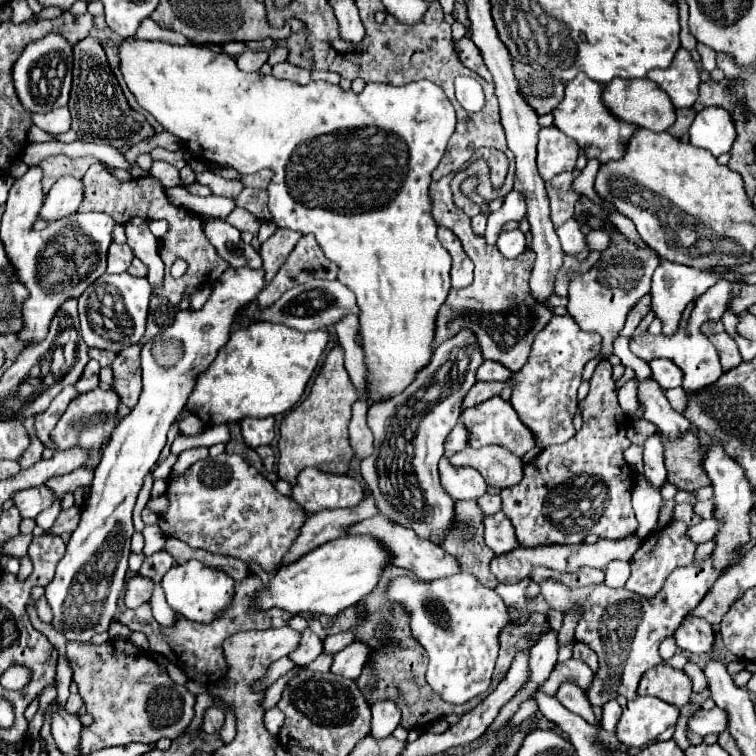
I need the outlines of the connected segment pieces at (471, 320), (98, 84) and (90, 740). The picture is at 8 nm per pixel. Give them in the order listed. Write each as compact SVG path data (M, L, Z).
M446 175L440 181L430 183L428 195L432 201L432 217L438 225L444 225L450 231L454 231L454 235L462 241L464 251L472 259L476 269L472 285L464 289L452 289L446 303L442 305L436 323L434 349L438 347L438 343L442 343L442 339L448 339L460 329L472 329L480 339L480 347L486 359L494 359L506 365L510 371L520 371L522 365L528 361L534 337L552 319L552 309L540 305L528 287L530 271L534 267L534 251L526 249L520 257L506 259L496 245L486 245L484 239L478 239L472 233L468 215L462 213L452 201L450 179L452 177Z
M86 37L74 45L72 73L74 73L74 81L72 81L68 109L72 113L72 129L78 133L80 141L104 143L104 145L120 149L120 147L130 147L154 135L154 129L144 119L144 115L130 109L98 39Z
M110 639L104 645L92 643L68 643L66 647L68 659L74 671L74 681L78 683L80 697L84 699L86 711L92 715L92 723L82 729L82 753L90 755L90 751L98 751L112 745L128 745L132 741L140 743L156 743L162 737L176 739L186 731L194 717L196 697L184 687L174 683L168 677L166 667L156 665L144 651L138 653L138 647L124 639Z

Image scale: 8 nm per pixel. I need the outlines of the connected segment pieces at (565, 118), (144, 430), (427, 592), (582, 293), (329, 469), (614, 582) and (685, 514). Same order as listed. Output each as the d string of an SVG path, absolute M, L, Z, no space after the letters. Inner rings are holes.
M585 73L578 75L566 85L566 95L562 103L552 111L554 115L554 125L568 137L572 137L580 149L584 149L586 159L598 159L600 165L612 161L612 159L622 159L628 147L630 137L634 131L638 131L636 125L624 123L614 119L614 115L608 113L608 109L602 103L602 83L594 83ZM578 83L578 85L574 85Z
M228 267L216 281L206 305L200 311L176 309L174 323L162 333L162 337L174 337L182 345L182 357L176 365L158 365L152 355L152 343L142 347L140 359L144 387L140 401L114 429L114 435L94 473L92 493L82 509L82 519L68 541L52 583L46 587L46 601L52 609L50 627L66 635L68 641L90 641L96 633L108 631L108 625L116 615L118 597L128 571L130 537L134 533L132 509L142 487L142 479L156 465L160 451L166 445L168 429L184 409L196 375L206 371L210 361L214 361L214 355L230 337L240 307L256 299L264 285L266 281L262 269Z
M456 573L434 581L398 577L388 583L386 601L404 607L412 637L430 657L426 681L444 701L460 705L490 687L500 647L498 639L502 629L510 623L508 607L494 589L488 589L468 573Z
M614 227L614 231L608 233L610 245L600 255L598 263L582 275L570 275L568 285L568 313L576 319L576 323L584 331L596 331L602 335L602 347L600 355L606 359L612 355L612 343L616 341L618 333L624 327L628 311L650 293L652 273L660 265L660 257L654 249L638 247L636 243L628 241L626 235Z
M336 345L316 381L312 385L310 395L302 401L300 407L292 409L280 423L280 461L278 461L278 477L294 483L298 473L304 467L318 467L324 473L346 473L348 463L352 459L352 447L348 443L348 423L352 417L352 403L358 399L358 391L354 389L346 369L344 369L344 349ZM346 453L346 465L342 455ZM346 467L346 469L344 469Z
M608 563L606 569L604 569L604 573L606 573L606 581L604 583L608 587L618 589L618 587L624 587L624 583L628 581L630 565L628 563Z
M678 503L678 505L674 507L674 511L672 511L672 519L680 519L680 521L684 521L686 525L696 525L696 523L700 521L700 517L694 515L690 503Z

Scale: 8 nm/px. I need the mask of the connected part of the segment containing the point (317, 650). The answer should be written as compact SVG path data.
M304 629L300 633L300 643L298 647L288 655L296 665L304 667L308 663L312 663L318 655L322 653L322 641L316 637L316 633L312 633L310 629Z

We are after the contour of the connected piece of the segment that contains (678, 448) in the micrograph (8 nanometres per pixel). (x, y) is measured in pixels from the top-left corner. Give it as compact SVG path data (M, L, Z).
M658 431L662 445L664 445L664 457L666 457L666 469L668 469L668 483L676 485L684 491L694 491L700 487L710 485L710 479L706 479L706 471L700 465L700 455L696 453L698 439L694 433L686 433L680 439L666 439Z

